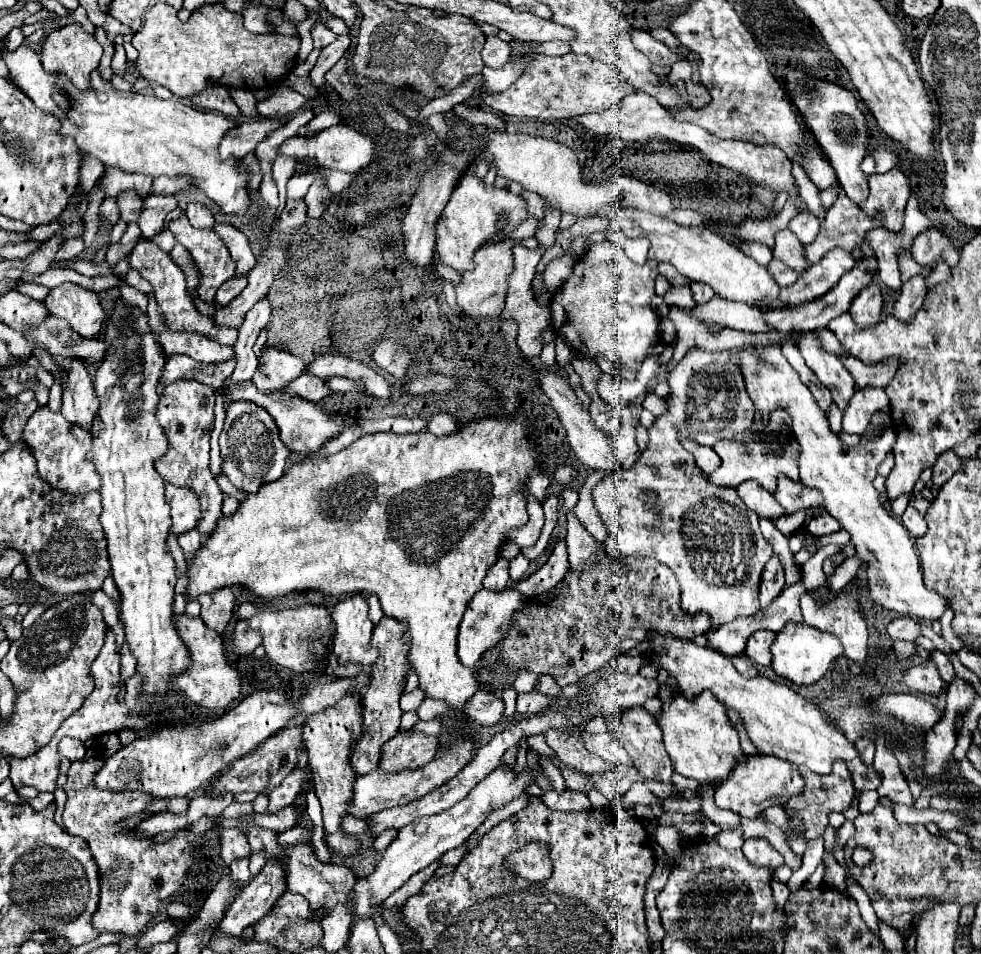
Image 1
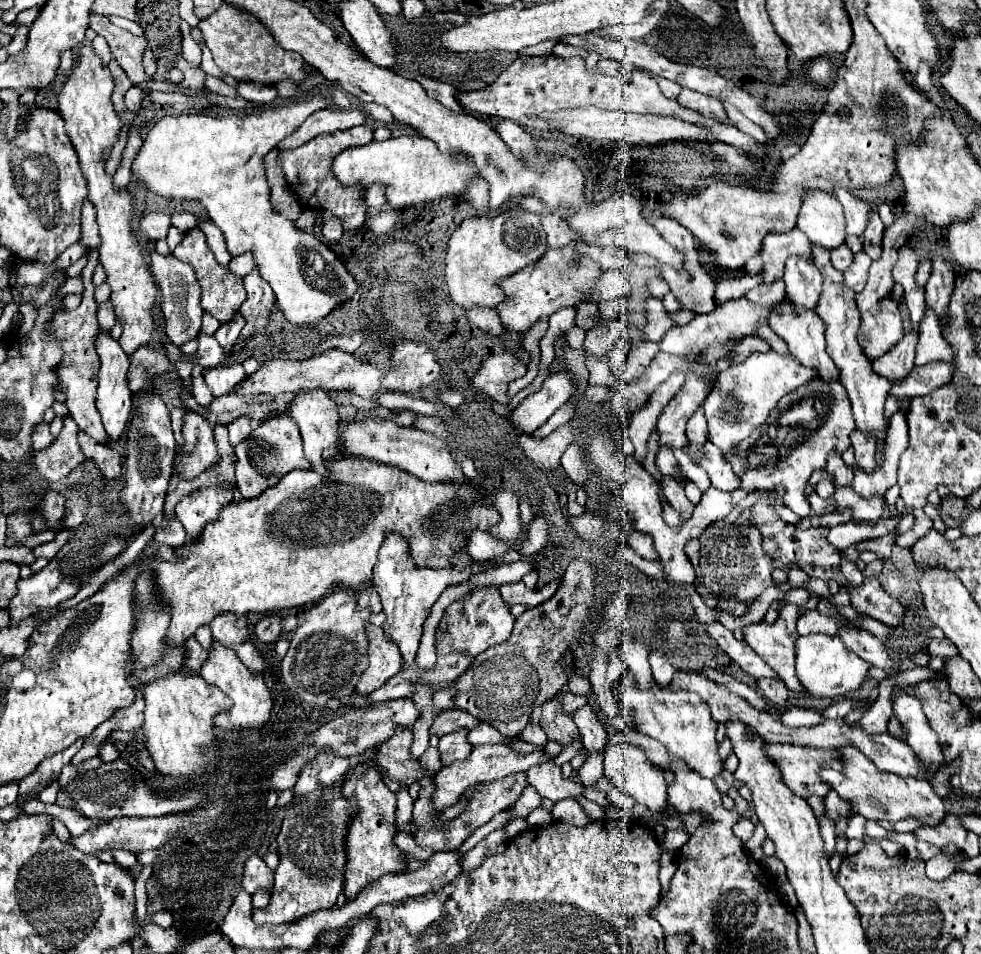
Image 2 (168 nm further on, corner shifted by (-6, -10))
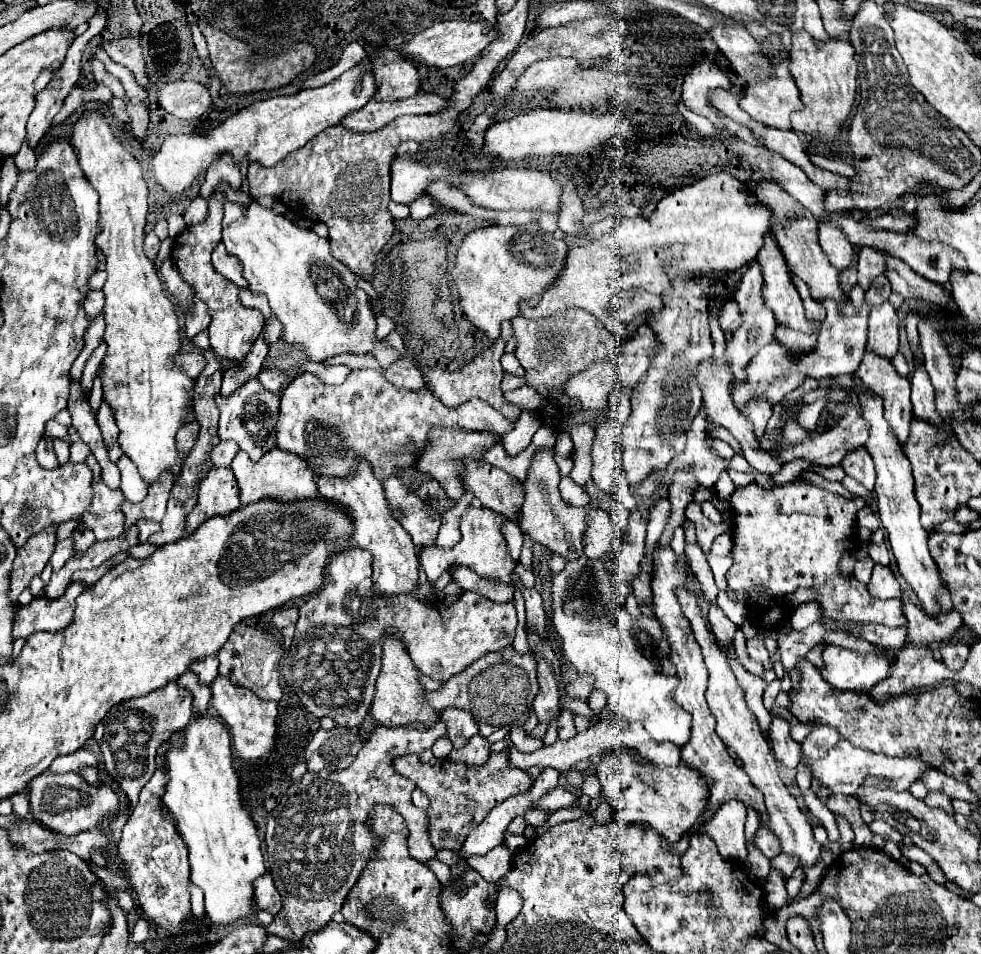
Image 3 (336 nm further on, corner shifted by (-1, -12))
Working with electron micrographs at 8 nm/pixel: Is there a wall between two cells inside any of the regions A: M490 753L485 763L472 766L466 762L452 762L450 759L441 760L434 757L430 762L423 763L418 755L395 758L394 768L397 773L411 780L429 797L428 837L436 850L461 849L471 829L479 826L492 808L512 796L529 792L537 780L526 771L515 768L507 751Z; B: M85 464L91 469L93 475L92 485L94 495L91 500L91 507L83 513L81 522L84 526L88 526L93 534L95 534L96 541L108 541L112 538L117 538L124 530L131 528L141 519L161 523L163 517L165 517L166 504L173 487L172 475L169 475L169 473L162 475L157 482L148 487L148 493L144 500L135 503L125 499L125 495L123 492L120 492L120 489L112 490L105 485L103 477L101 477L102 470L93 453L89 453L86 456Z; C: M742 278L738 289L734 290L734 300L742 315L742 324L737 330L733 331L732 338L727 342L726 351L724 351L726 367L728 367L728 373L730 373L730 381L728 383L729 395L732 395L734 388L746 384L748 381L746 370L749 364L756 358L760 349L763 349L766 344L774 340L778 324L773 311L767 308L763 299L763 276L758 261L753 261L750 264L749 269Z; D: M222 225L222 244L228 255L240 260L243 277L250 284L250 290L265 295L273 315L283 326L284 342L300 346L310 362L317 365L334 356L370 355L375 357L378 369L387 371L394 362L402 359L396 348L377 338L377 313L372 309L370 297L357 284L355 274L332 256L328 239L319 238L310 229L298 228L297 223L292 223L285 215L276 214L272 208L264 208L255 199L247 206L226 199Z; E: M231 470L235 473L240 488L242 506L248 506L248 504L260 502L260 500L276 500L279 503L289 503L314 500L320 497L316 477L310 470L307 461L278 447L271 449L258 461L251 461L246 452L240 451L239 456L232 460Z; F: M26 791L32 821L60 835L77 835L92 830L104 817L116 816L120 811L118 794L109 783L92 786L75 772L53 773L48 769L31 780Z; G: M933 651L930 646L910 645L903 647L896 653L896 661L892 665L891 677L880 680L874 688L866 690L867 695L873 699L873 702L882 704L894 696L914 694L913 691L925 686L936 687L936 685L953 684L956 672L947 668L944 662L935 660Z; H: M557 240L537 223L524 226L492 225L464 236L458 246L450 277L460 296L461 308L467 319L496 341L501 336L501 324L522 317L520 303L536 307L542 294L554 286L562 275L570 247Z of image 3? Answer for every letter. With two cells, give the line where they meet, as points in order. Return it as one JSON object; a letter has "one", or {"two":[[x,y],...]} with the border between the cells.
{"A":"one","B":{"two":[[126,499],[121,503],[121,510],[125,516],[123,525],[125,529]]},"C":"one","D":"one","E":"one","F":"one","G":"one","H":"one"}

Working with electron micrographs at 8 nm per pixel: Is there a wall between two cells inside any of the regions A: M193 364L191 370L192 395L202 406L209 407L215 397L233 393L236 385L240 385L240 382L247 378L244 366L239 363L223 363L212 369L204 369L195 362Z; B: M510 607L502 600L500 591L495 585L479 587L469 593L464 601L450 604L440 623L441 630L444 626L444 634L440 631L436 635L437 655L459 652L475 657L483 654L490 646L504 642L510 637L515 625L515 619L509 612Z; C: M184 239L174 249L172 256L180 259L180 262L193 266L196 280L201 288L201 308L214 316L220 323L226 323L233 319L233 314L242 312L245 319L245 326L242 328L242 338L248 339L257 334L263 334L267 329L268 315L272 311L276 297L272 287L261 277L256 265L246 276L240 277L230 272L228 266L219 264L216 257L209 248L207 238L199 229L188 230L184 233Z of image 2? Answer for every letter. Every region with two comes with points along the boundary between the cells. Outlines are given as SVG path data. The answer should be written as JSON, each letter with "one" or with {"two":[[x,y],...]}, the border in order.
{"A":{"two":[[204,369],[202,378],[214,397]]},"B":"one","C":{"two":[[243,277],[242,284],[246,296],[239,305],[239,310]]}}

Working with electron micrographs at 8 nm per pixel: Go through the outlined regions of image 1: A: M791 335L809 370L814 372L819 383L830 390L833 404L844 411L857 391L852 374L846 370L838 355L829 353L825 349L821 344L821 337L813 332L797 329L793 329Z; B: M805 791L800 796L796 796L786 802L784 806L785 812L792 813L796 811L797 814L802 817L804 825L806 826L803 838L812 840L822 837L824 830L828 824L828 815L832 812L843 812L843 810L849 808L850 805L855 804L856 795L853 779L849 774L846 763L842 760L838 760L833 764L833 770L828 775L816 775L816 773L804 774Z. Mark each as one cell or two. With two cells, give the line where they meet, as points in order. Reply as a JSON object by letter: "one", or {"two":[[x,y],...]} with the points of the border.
{"A":"one","B":"one"}

